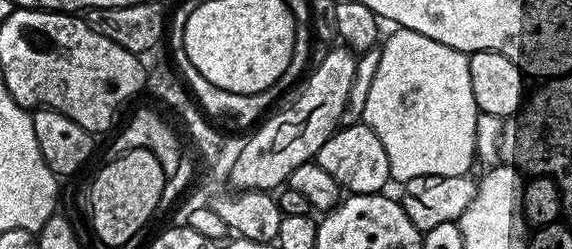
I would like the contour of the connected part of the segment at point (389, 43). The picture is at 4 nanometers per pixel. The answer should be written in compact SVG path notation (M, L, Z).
M399 28L391 31L393 34L388 39L383 39L379 47L380 59L378 60L378 72L374 72L374 80L370 84L370 93L366 95L366 108L364 109L363 123L369 126L382 140L382 148L386 148L386 160L390 160L391 181L403 184L414 180L414 176L462 176L471 171L471 166L476 162L476 125L480 110L474 104L474 91L470 84L470 64L468 55L458 52L454 48L446 48L446 44L438 44L430 36L426 36L420 30L402 30Z

